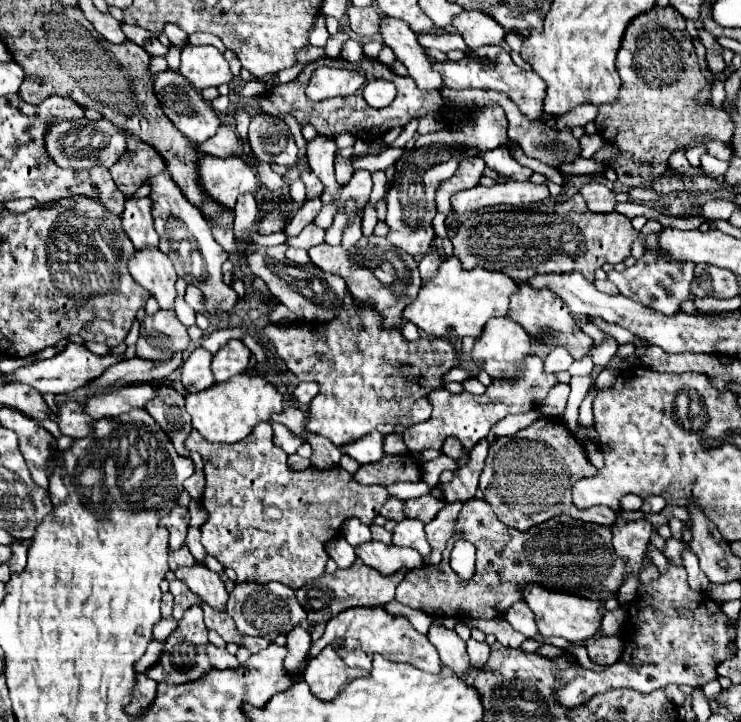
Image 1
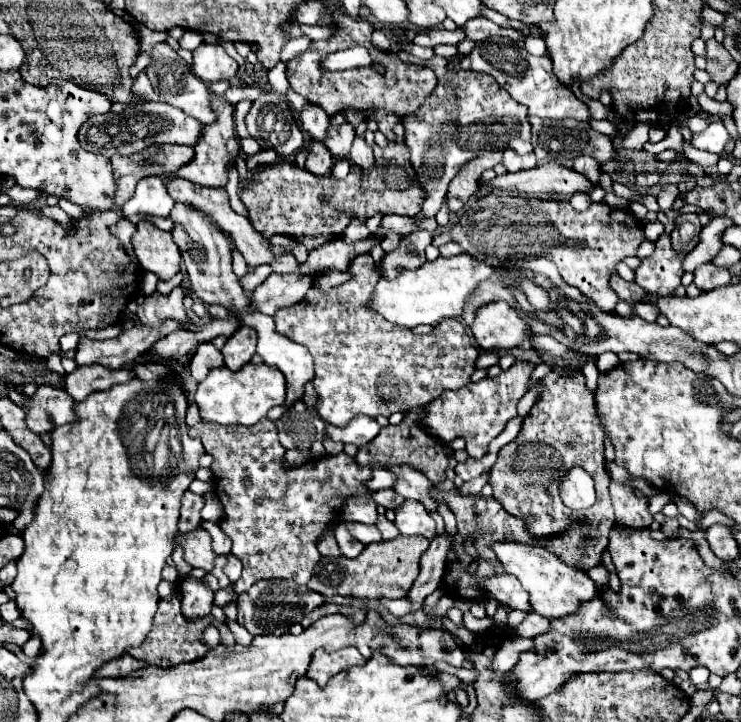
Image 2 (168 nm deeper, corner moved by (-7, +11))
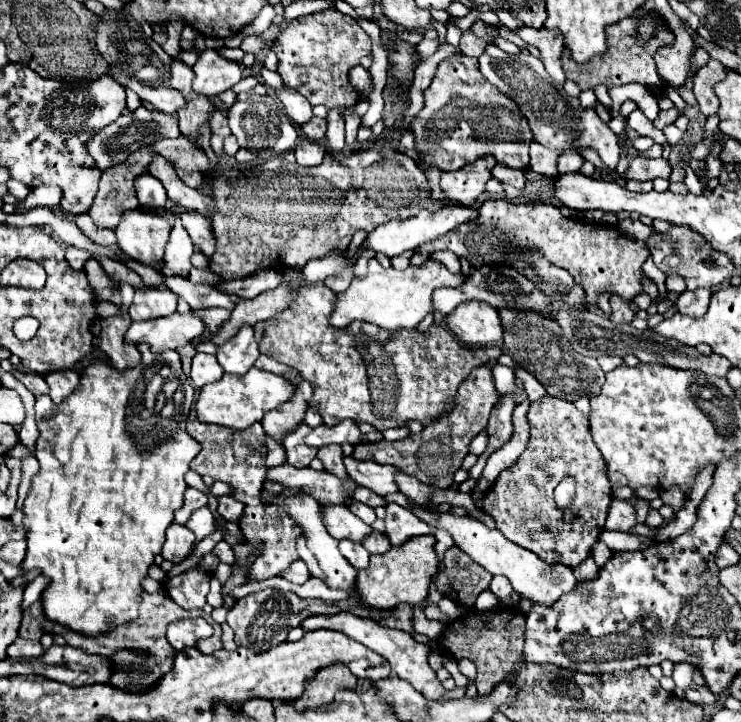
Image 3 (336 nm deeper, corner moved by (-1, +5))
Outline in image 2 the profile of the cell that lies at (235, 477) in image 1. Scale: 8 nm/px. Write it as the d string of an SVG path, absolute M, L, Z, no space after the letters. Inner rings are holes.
M187 409L187 427L191 437L199 437L203 441L203 447L207 453L213 455L211 471L213 471L213 493L219 497L223 505L223 519L219 521L219 527L229 539L233 541L231 553L241 559L243 573L239 581L233 585L237 593L243 593L253 583L261 579L293 579L297 585L305 585L311 577L313 565L321 559L321 553L317 549L319 539L327 533L329 521L337 519L343 503L347 497L371 493L365 487L365 481L371 479L373 469L359 467L357 461L345 453L339 455L325 455L321 459L311 459L301 467L289 467L285 463L285 447L279 445L277 427L275 421L267 419L259 421L257 425L251 425L245 429L243 425L213 425L199 419L197 409Z

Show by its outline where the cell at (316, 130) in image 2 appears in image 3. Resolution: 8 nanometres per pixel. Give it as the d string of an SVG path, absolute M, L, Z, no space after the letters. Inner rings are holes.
M281 87L277 91L277 97L279 101L283 103L285 107L285 113L297 123L297 125L303 125L305 121L309 121L313 117L313 107L311 103L307 103L307 99L303 99L303 95L299 95L297 91L291 91L289 87Z

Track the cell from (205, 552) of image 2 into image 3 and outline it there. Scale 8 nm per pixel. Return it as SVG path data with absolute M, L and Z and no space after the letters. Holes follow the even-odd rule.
M171 523L171 527L167 529L167 539L163 543L161 557L173 563L181 563L191 555L193 543L195 543L195 535L185 525Z

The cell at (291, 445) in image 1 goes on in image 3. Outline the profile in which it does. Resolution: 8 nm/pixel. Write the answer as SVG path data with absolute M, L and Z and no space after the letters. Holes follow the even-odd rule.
M301 423L295 433L285 437L283 445L285 445L285 453L287 453L287 463L289 465L293 465L293 467L309 467L311 459L317 455L315 447L307 447L305 443L301 443L301 441L305 441L309 431L311 431L311 427Z

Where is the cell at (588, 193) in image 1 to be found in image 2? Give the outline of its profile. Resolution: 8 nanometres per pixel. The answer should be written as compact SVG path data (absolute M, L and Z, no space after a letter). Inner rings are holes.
M577 157L575 163L573 163L573 169L585 177L589 177L589 181L593 181L593 185L599 183L599 177L601 177L601 169L599 169L599 163L591 157Z

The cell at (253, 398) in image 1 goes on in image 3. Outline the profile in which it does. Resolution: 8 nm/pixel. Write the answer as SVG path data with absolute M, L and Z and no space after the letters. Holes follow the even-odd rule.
M251 367L249 373L243 377L223 375L221 381L209 383L207 387L203 387L199 393L195 411L197 411L199 421L203 423L215 423L215 425L223 425L229 429L247 429L253 423L261 421L267 411L291 399L293 393L295 393L295 385L289 383L285 377Z

